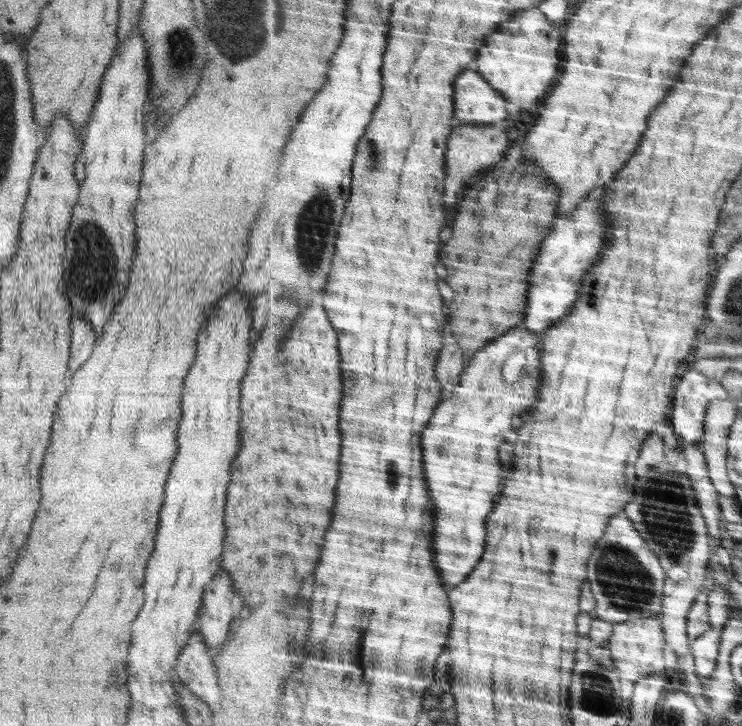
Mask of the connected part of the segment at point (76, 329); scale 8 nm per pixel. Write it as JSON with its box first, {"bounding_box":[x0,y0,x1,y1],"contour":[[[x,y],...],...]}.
{"bounding_box":[68,316,97,372],"contour":[[[81,316],[71,318],[71,347],[68,359],[68,370],[76,372],[92,354],[97,339],[92,325]]]}

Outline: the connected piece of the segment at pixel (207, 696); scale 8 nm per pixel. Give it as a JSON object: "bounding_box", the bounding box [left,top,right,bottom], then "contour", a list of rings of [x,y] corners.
{"bounding_box":[174,634,220,706],"contour":[[[201,634],[190,635],[188,644],[182,648],[174,668],[179,683],[203,700],[208,706],[217,705],[220,696],[219,677],[210,650]]]}

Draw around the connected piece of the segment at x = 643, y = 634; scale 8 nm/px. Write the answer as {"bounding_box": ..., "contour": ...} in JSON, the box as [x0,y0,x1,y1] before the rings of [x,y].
{"bounding_box":[610,617,667,682],"contour":[[[661,617],[656,619],[633,619],[616,626],[616,636],[610,640],[610,650],[614,652],[615,668],[618,668],[620,677],[630,682],[644,680],[666,668],[667,635],[664,632],[664,622]]]}

